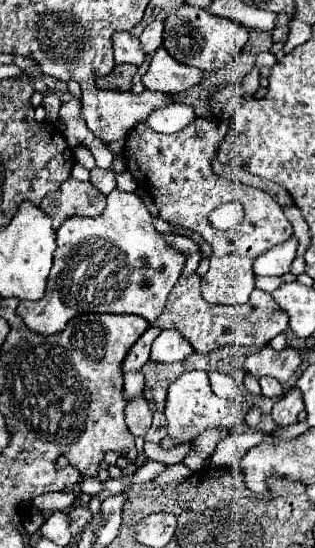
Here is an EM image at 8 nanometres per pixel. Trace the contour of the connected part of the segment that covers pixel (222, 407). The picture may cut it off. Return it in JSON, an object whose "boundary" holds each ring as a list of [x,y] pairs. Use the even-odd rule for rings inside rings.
{"boundary":[[[185,371],[177,381],[171,383],[165,401],[165,417],[167,417],[167,435],[177,439],[177,443],[193,443],[197,435],[205,429],[221,429],[229,431],[245,419],[245,403],[237,403],[231,399],[221,399],[211,391],[209,377],[205,371]]]}

